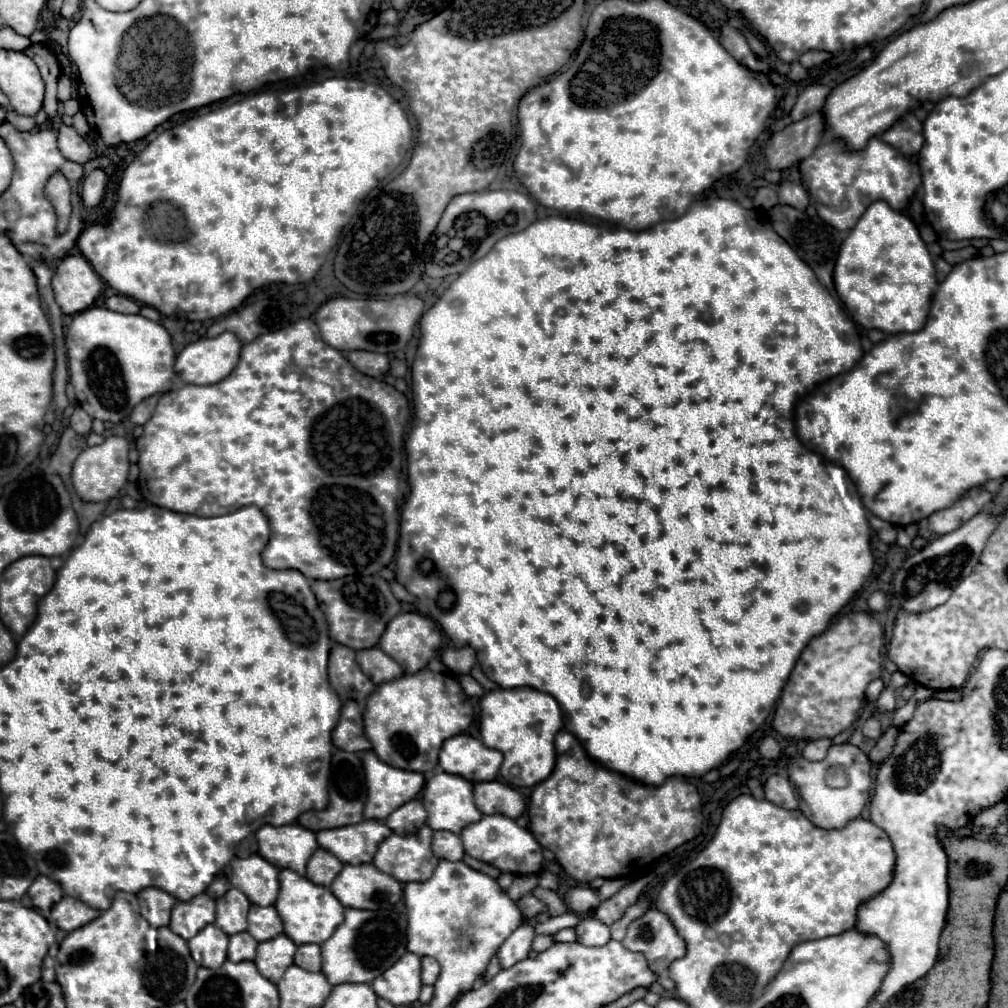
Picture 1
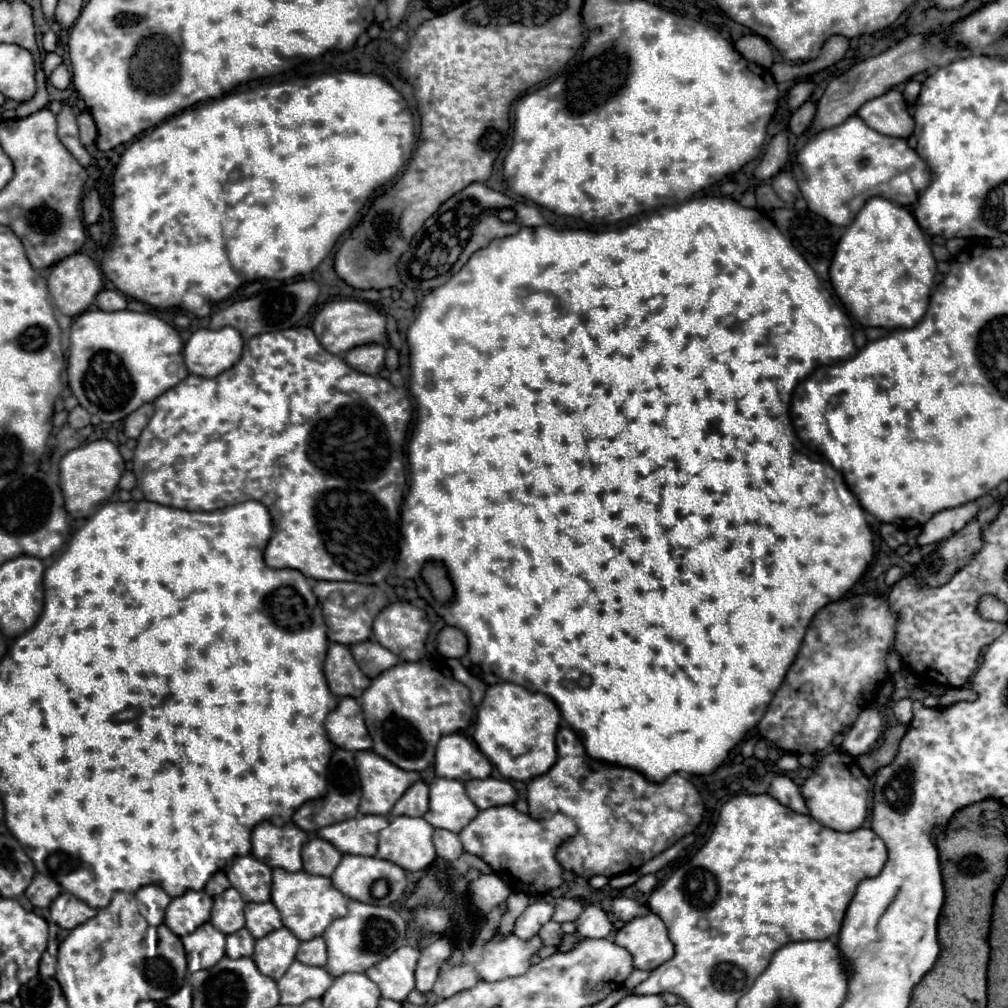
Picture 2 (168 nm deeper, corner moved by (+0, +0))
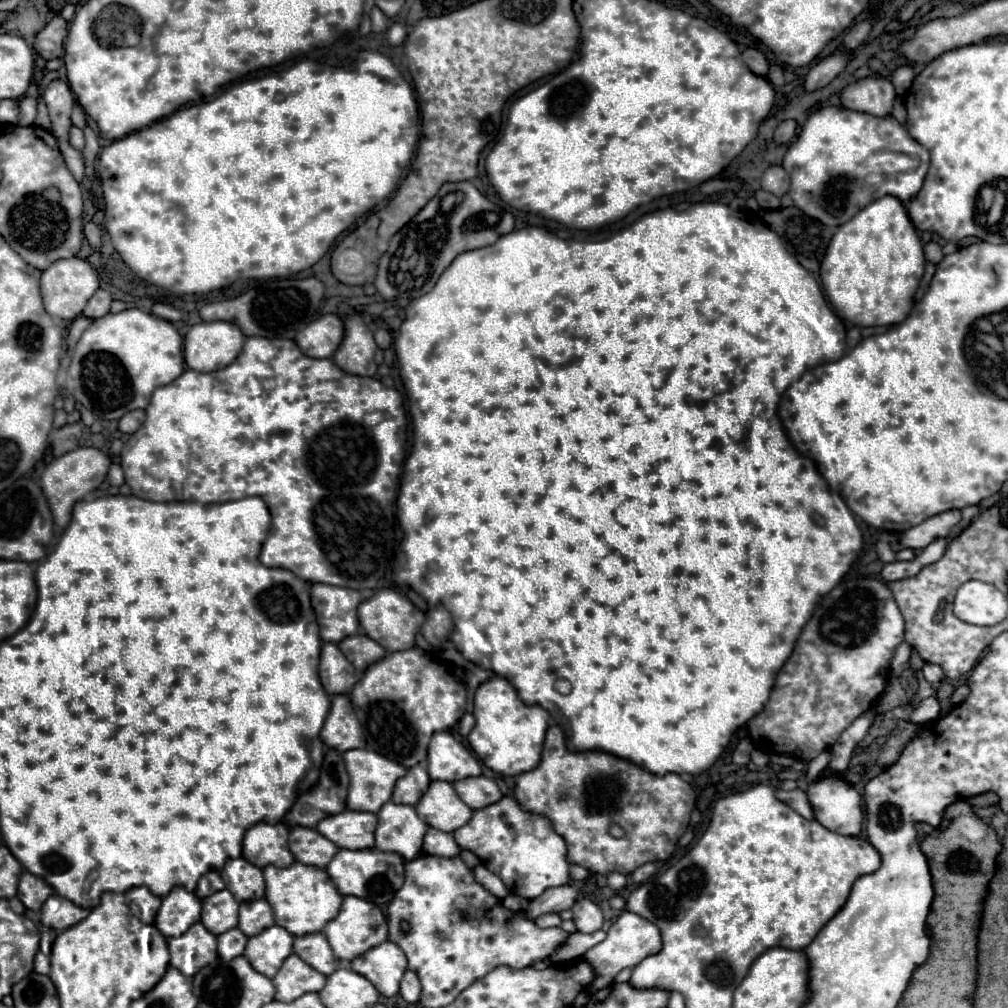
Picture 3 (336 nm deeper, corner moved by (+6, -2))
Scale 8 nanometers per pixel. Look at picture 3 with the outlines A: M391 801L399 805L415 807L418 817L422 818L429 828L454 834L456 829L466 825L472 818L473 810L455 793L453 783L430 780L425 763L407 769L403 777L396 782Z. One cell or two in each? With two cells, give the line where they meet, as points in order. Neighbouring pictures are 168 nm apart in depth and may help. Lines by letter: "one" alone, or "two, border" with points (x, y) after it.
A: two, border (431, 780), (423, 793), (415, 806)

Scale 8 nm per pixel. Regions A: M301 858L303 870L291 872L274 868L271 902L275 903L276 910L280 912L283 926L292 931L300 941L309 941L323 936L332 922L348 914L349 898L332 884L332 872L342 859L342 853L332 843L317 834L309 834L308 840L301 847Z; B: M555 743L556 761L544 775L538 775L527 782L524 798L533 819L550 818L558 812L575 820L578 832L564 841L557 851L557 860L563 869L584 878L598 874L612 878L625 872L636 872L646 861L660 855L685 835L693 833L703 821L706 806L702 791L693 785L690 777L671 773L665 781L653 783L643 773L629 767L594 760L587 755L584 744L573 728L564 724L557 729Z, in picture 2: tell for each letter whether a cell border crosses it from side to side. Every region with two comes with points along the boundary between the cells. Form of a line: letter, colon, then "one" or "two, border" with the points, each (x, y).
A: two, border (302, 870), (316, 874), (330, 877)
B: one

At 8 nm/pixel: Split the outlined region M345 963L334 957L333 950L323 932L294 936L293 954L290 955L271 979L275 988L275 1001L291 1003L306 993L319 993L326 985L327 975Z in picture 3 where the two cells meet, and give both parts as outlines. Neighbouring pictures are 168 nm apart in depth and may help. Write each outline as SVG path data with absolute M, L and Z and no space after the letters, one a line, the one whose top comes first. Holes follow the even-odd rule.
M323 932L294 936L293 954L322 975L330 975L345 963L334 957L333 950Z
M292 954L271 981L275 988L275 1001L291 1003L306 993L319 993L326 985L327 976L310 967L298 955Z

